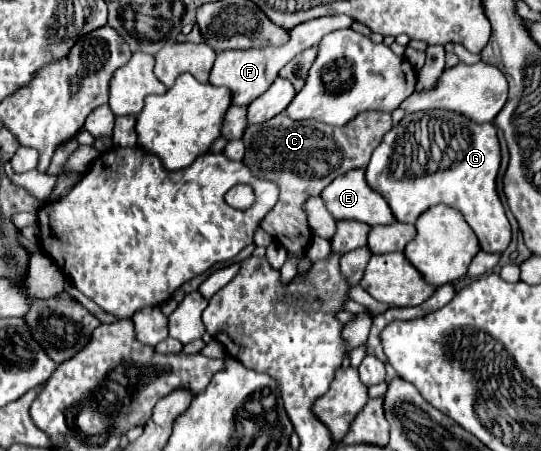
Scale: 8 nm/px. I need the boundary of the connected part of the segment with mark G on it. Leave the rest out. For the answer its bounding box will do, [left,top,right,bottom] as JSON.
[365,111,511,253]

